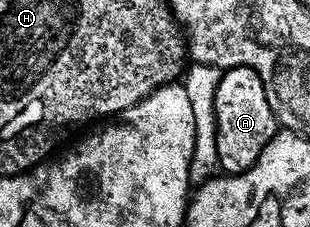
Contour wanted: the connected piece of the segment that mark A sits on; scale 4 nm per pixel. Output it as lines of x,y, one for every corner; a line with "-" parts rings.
229,67
217,81
212,91
212,104
216,114
216,144
218,145
219,170
237,175
254,165
266,149
266,145
276,134
278,124
266,101
266,89
262,77
249,67

